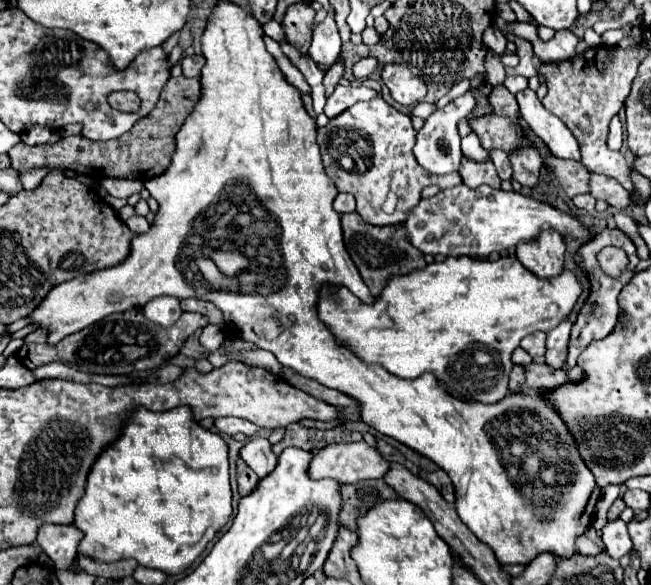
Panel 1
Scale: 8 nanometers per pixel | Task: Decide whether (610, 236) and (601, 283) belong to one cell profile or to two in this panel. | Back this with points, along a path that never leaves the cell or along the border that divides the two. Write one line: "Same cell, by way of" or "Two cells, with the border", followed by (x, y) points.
Same cell, by way of (588, 256)

